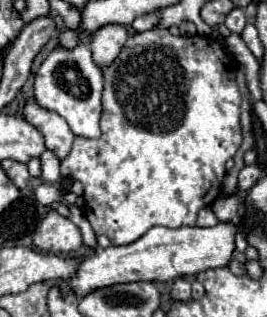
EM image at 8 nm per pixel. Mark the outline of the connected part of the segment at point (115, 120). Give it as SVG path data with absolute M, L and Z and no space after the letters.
M152 28L152 30L130 36L126 40L122 52L118 54L118 58L110 66L106 66L102 72L104 72L104 94L102 94L104 112L102 112L102 118L100 118L102 136L96 138L96 140L76 138L70 154L66 156L66 160L62 160L62 166L60 166L62 178L82 182L84 200L86 200L86 206L88 206L88 208L84 208L84 214L86 214L88 222L92 224L92 230L96 234L108 236L110 242L114 246L118 246L118 244L132 244L134 240L144 236L154 226L166 226L166 228L194 226L198 210L210 206L220 196L222 178L226 174L226 168L224 168L224 164L228 160L226 156L236 154L236 150L242 144L242 128L240 128L240 102L242 102L242 98L240 98L238 84L236 84L236 62L234 62L234 58L228 56L226 50L222 48L222 44L214 38L172 36L166 28Z

